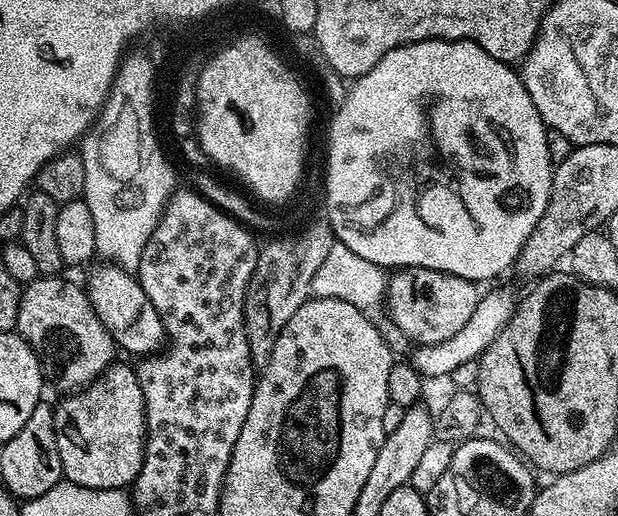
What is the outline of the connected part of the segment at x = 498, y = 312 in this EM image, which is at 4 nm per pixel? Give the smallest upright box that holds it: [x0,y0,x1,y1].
[410,288,518,377]

